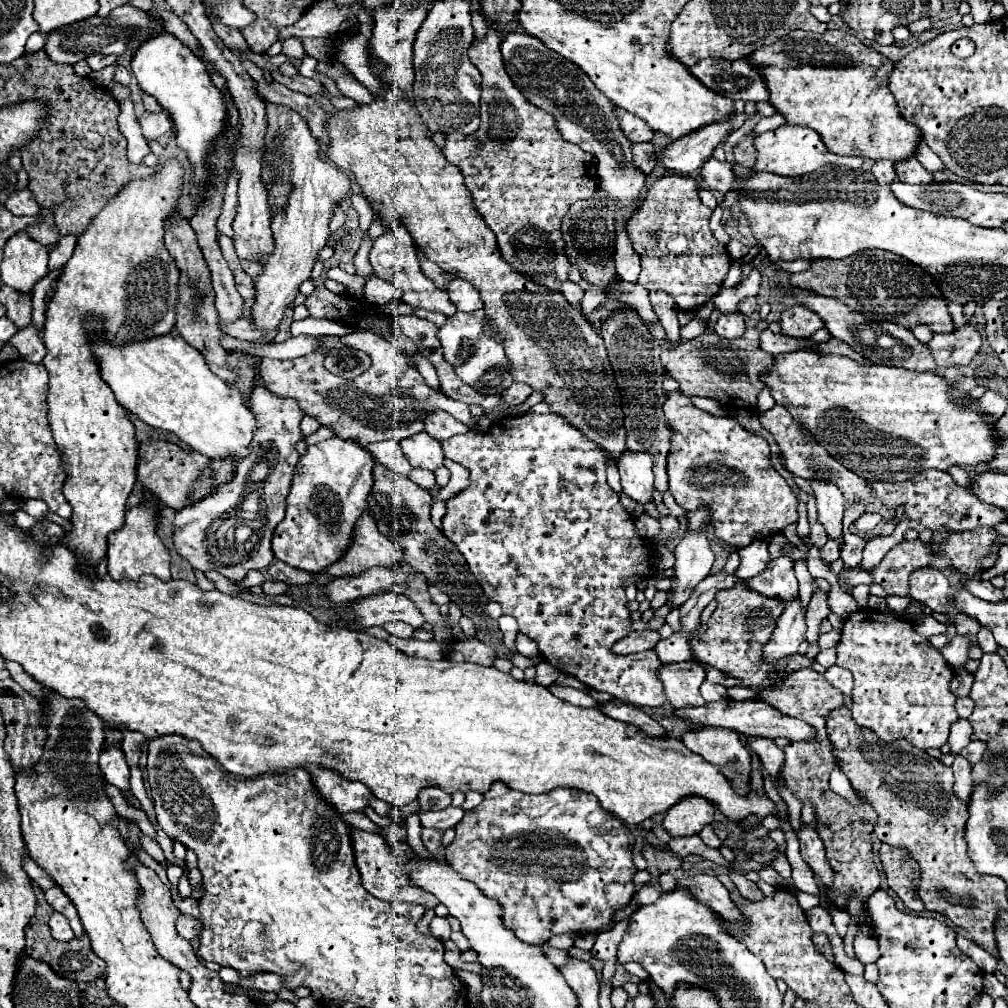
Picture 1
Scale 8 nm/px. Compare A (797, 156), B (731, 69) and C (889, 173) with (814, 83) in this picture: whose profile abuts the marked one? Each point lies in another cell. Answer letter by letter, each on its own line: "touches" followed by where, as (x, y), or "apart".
A: touches (823, 140)
B: touches (762, 76)
C: touches (886, 159)

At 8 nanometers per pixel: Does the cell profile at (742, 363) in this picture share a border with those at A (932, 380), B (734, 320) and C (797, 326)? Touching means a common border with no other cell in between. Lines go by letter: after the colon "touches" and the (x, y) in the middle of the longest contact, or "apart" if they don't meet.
A: touches (764, 372)
B: touches (727, 338)
C: apart

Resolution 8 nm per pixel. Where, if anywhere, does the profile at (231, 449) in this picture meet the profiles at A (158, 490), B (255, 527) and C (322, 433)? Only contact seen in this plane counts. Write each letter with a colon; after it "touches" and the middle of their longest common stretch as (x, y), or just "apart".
A: touches (202, 453)
B: touches (255, 432)
C: apart

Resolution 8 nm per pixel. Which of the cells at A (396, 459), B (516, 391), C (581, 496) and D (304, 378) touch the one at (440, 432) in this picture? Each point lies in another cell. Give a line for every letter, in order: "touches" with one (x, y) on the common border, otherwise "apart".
A: apart
B: apart
C: touches (455, 435)
D: touches (448, 414)

